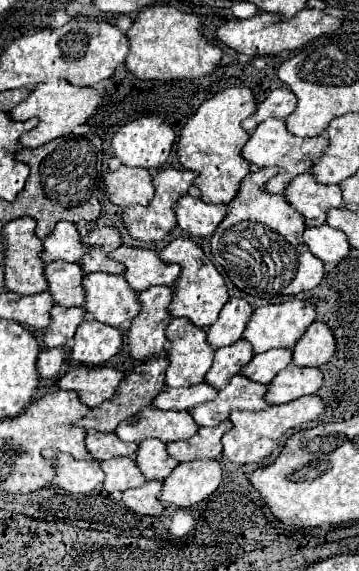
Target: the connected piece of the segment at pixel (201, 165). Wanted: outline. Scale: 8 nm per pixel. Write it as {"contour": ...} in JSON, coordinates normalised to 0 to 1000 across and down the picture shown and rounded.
{"contour":[[[649,151],[571,175],[504,228],[493,273],[521,298],[549,305],[543,326],[554,326],[560,347],[571,354],[638,357],[643,347],[655,347],[655,333],[666,333],[666,315],[699,301],[699,287],[671,273],[671,259],[694,242],[694,235],[671,224],[671,214],[710,193],[716,175],[705,158],[682,151]]]}

